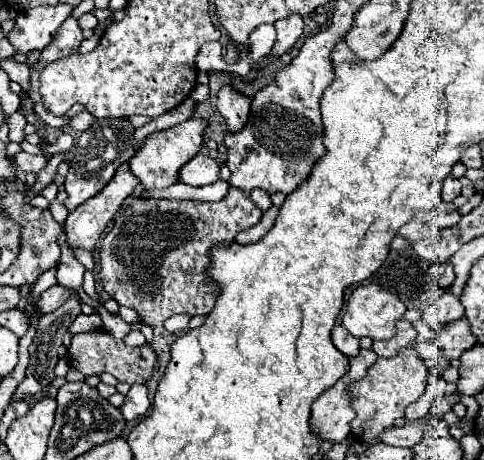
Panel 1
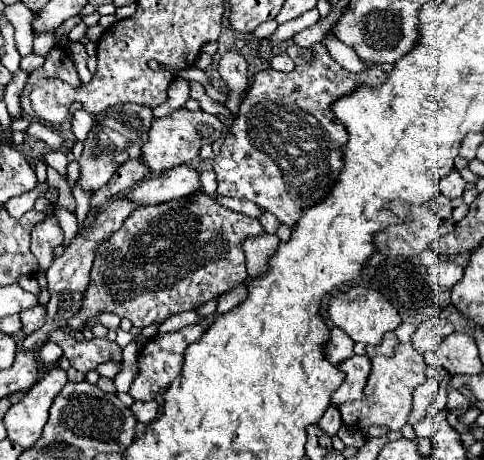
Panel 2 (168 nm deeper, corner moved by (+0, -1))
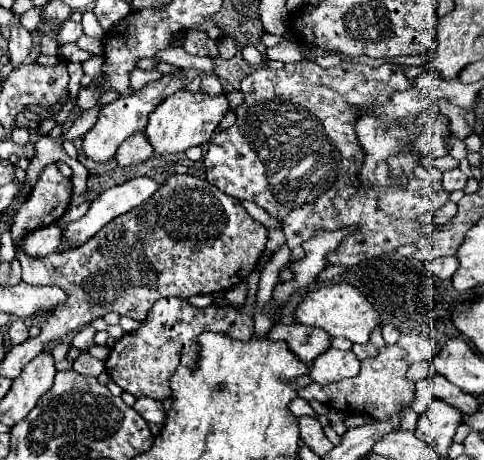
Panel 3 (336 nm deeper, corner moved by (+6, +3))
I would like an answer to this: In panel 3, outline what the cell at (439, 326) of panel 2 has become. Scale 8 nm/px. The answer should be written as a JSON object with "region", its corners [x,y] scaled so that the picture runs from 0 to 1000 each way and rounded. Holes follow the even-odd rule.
{"region":[[[826,730],[818,748],[843,765],[843,774],[839,774],[843,791],[860,791],[860,787],[884,787],[888,791],[901,761],[905,761],[897,739],[876,739],[864,730]]]}

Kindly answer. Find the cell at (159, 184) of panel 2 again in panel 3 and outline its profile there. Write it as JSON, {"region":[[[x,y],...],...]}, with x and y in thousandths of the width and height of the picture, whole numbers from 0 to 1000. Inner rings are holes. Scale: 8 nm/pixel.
{"region":[[[306,383],[273,387],[273,391],[264,391],[264,396],[248,400],[248,404],[231,404],[231,409],[223,409],[223,413],[215,413],[215,417],[190,439],[190,452],[186,452],[165,478],[145,483],[145,487],[128,500],[124,522],[136,526],[140,539],[169,535],[169,530],[182,526],[182,522],[186,522],[186,517],[190,517],[211,491],[219,491],[219,487],[223,487],[227,478],[236,478],[240,470],[248,470],[248,465],[256,465],[256,461],[269,461],[273,452],[289,448],[289,443],[293,443],[298,435],[306,435],[322,413],[326,413],[326,400],[322,400],[314,387],[306,387]]]}

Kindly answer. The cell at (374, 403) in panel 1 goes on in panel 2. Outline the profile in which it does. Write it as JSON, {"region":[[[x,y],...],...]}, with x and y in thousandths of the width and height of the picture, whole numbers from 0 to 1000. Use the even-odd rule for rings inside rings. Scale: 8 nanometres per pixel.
{"region":[[[851,739],[847,743],[826,743],[818,752],[818,770],[810,778],[793,774],[773,774],[769,778],[769,809],[760,817],[756,843],[752,843],[752,865],[711,878],[702,887],[707,917],[723,930],[760,930],[760,926],[802,926],[806,935],[826,935],[847,904],[851,891],[851,857],[864,835],[880,830],[880,787],[876,774],[855,761]]]}

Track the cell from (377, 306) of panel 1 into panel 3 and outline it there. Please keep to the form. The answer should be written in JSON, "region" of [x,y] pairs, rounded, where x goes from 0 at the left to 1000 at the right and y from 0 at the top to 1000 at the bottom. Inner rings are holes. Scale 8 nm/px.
{"region":[[[678,617],[657,630],[645,630],[624,643],[624,657],[607,674],[607,691],[616,704],[665,713],[682,730],[707,730],[727,748],[756,748],[764,722],[785,704],[781,678],[769,661],[723,617]]]}

